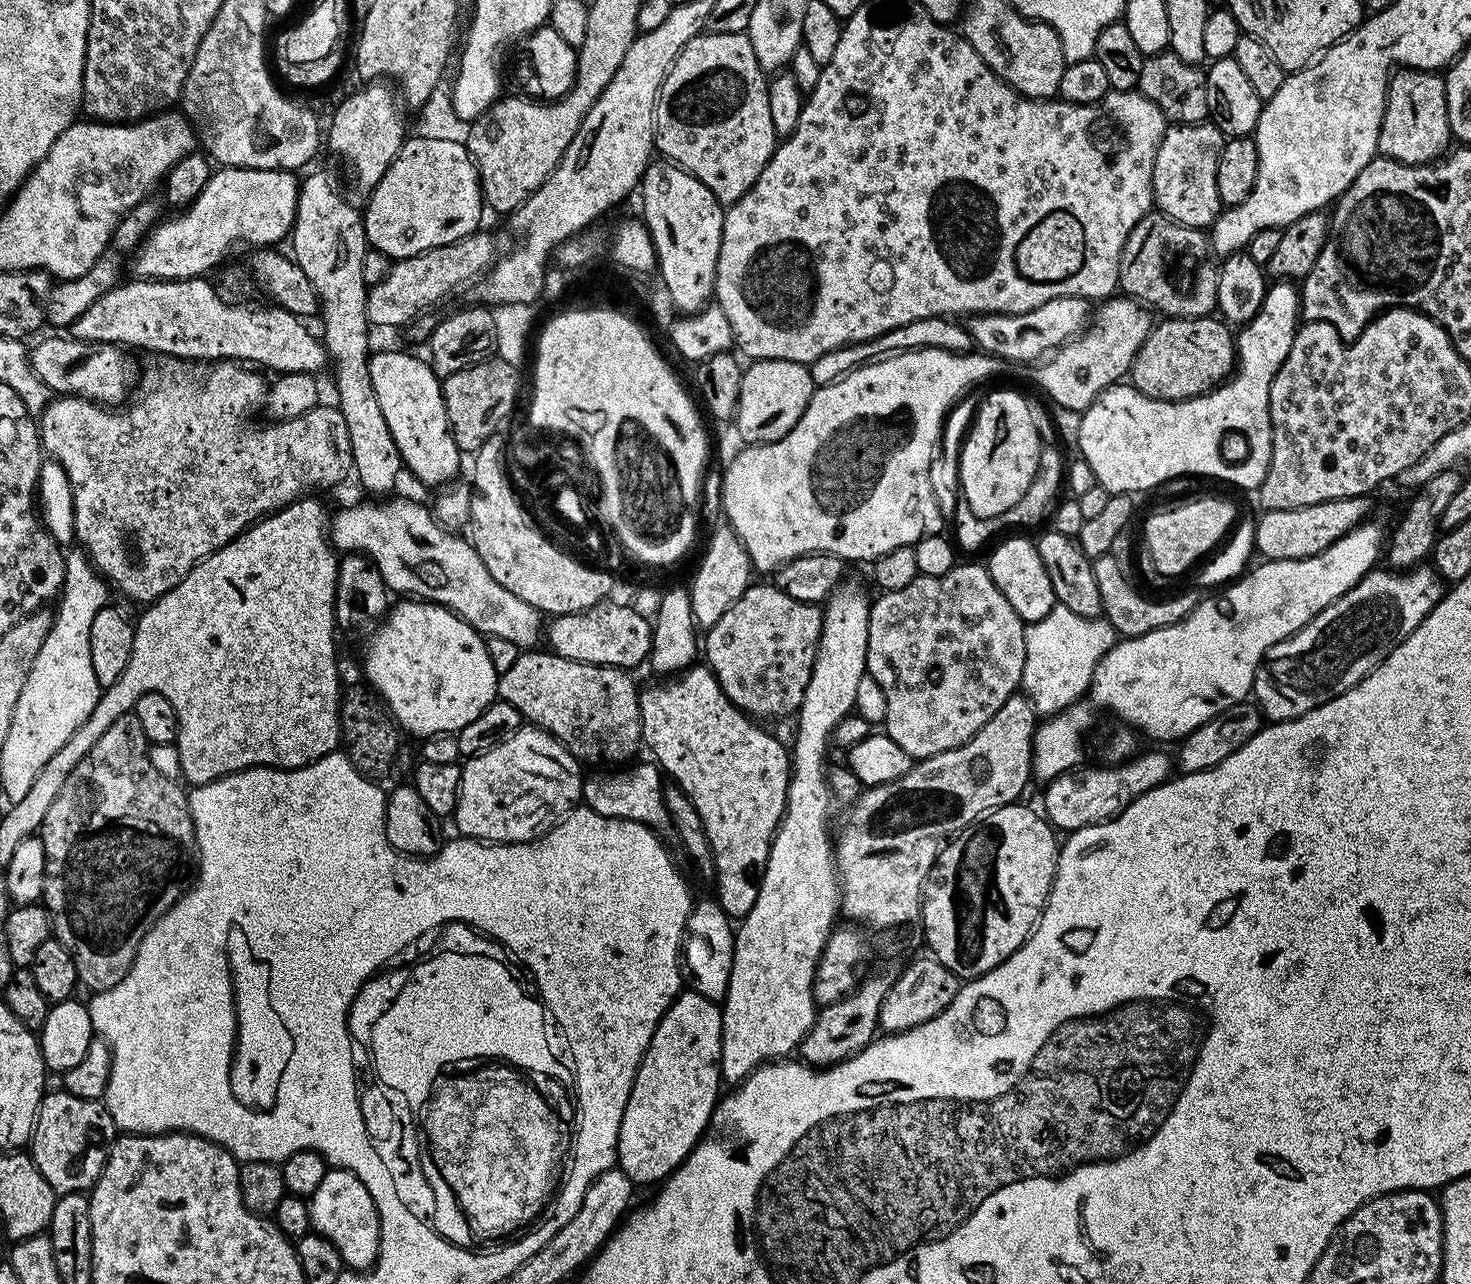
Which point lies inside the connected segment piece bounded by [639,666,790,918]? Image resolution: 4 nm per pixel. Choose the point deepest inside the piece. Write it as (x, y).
(737, 774)

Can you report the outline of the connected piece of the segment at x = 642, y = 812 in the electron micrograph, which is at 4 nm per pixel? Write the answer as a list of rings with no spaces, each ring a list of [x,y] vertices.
[[[649,762],[649,764],[635,764],[621,767],[619,769],[621,772],[600,772],[597,776],[589,775],[584,781],[583,803],[603,816],[613,816],[615,820],[633,820],[639,824],[644,824],[657,834],[671,833],[673,831],[672,819],[666,810],[666,802],[664,801],[666,784],[662,779],[661,769],[652,762]]]

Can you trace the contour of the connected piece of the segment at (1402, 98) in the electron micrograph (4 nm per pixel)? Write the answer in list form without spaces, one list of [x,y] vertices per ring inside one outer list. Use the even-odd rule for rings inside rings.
[[[1416,68],[1393,71],[1388,81],[1388,97],[1384,103],[1384,117],[1378,134],[1379,155],[1403,164],[1430,164],[1441,159],[1449,151],[1448,143],[1453,143],[1453,140],[1446,114],[1446,90],[1443,75],[1436,72],[1419,72]]]

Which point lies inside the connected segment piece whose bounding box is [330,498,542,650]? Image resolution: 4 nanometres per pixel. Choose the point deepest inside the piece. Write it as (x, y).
(417, 556)

